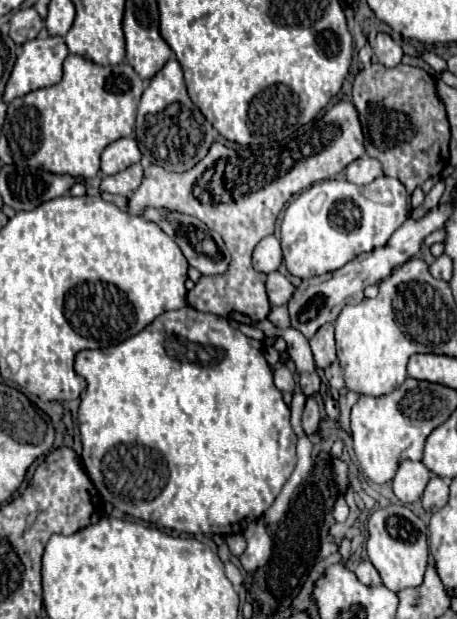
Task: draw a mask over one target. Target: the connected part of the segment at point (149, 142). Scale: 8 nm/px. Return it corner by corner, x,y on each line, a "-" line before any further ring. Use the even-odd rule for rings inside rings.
170,58
166,66
150,80
150,86
144,90
138,104
136,116
136,140
144,158
152,164
156,162
170,172
186,172
194,168
214,144
216,130
206,122
202,112
194,106
186,92
182,78
182,68
176,58

